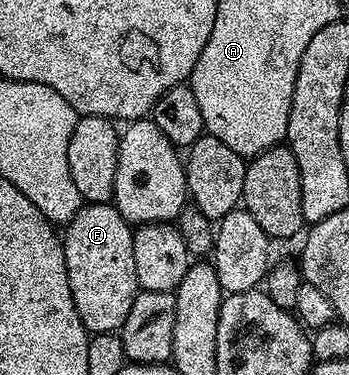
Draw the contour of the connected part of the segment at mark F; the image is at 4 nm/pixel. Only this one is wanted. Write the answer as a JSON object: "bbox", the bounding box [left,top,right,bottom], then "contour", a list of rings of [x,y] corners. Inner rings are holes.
{"bbox":[62,202,140,335],"contour":[[[92,202],[83,205],[78,215],[65,223],[64,230],[62,251],[68,284],[84,328],[91,335],[121,331],[128,312],[132,312],[132,300],[136,300],[140,292],[131,223],[110,202]]]}

